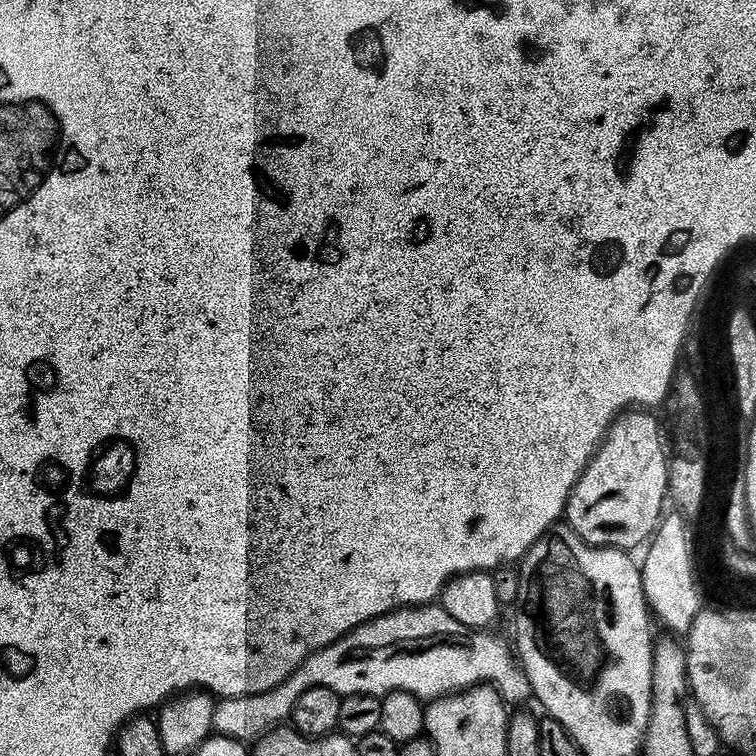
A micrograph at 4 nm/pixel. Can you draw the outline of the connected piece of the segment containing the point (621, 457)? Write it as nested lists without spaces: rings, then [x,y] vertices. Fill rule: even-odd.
[[[625,410],[612,421],[592,461],[584,467],[564,506],[567,527],[596,548],[633,550],[656,531],[669,495],[668,452],[662,424],[648,410]]]

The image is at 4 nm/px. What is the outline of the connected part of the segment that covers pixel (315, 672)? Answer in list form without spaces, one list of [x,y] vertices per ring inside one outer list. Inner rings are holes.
[[[436,602],[411,608],[396,608],[393,612],[376,616],[373,620],[367,620],[357,628],[350,629],[345,636],[340,636],[322,650],[311,652],[277,688],[257,696],[225,696],[217,699],[212,727],[222,736],[232,736],[241,742],[255,741],[265,732],[287,721],[294,702],[298,702],[298,698],[302,698],[302,694],[306,694],[306,690],[311,688],[329,688],[342,698],[359,692],[381,697],[399,690],[412,692],[424,702],[435,700],[437,696],[463,692],[466,688],[485,682],[494,682],[495,687],[500,690],[512,688],[516,684],[516,676],[518,680],[518,664],[514,659],[513,649],[509,641],[507,644],[490,633],[488,630],[473,631],[467,628],[462,622],[450,618],[450,614],[446,614],[446,610]]]

